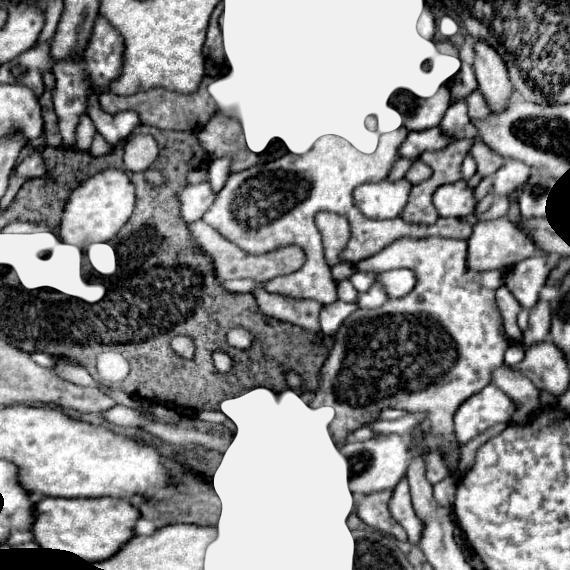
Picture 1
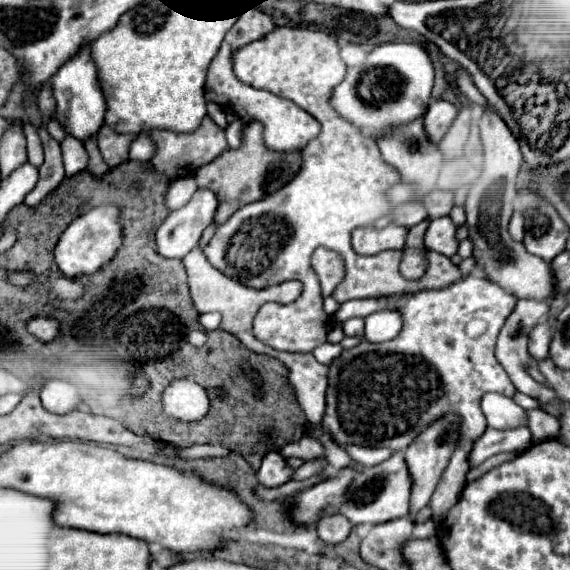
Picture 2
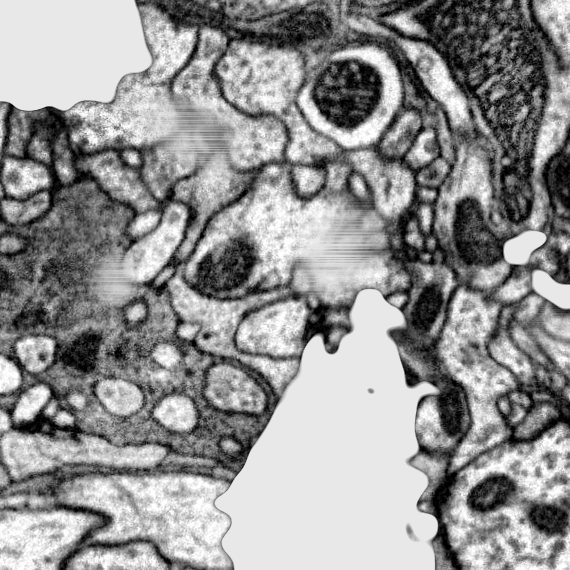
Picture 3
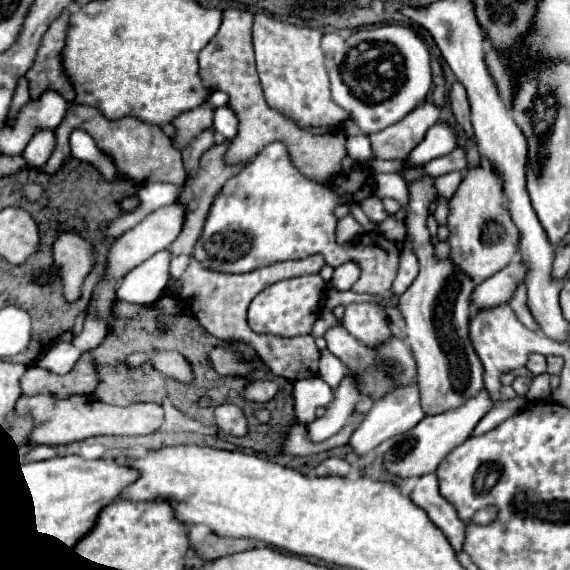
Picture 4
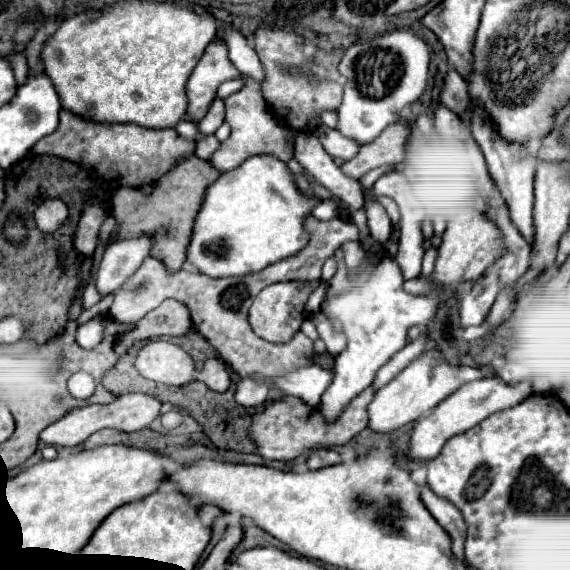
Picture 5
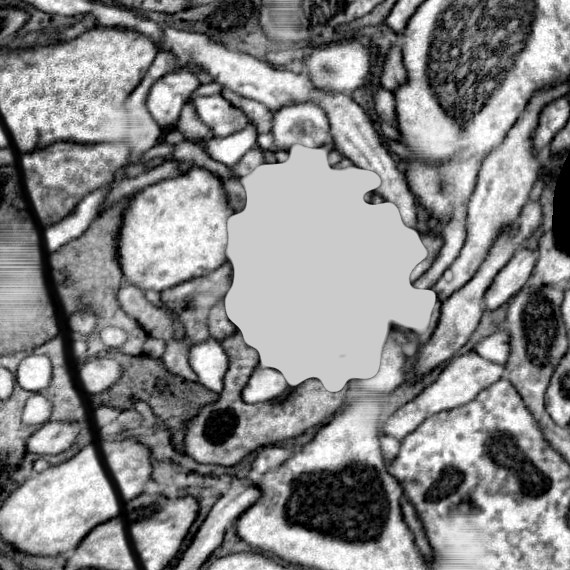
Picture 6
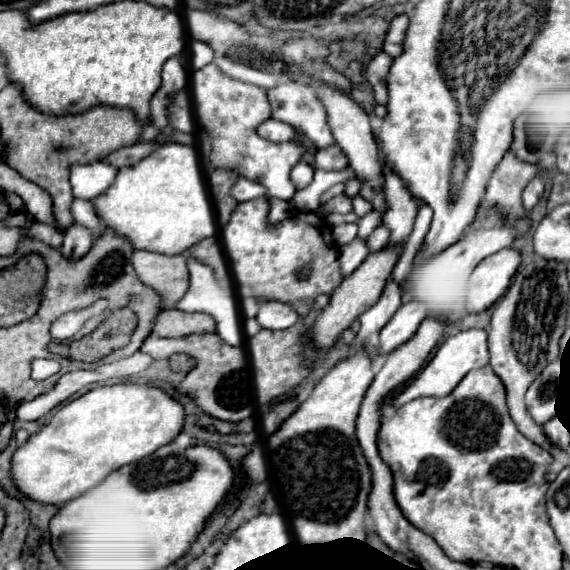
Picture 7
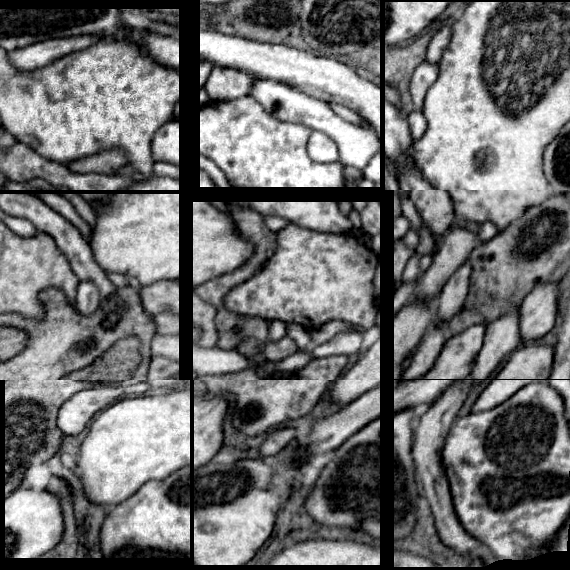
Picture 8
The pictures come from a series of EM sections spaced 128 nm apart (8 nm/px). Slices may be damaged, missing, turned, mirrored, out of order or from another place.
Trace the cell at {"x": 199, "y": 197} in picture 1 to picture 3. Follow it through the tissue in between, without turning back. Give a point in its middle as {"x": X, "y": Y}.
{"x": 145, "y": 260}

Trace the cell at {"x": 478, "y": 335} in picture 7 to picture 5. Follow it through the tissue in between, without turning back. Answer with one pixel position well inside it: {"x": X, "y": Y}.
{"x": 470, "y": 405}

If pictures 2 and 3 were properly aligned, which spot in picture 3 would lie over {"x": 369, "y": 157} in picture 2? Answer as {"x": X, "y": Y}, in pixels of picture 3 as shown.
{"x": 345, "y": 158}

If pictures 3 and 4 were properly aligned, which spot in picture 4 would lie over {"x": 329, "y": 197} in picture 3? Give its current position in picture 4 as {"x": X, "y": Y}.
{"x": 350, "y": 172}

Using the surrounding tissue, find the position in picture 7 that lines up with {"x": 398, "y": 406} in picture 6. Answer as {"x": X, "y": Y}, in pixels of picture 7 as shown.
{"x": 384, "y": 388}

